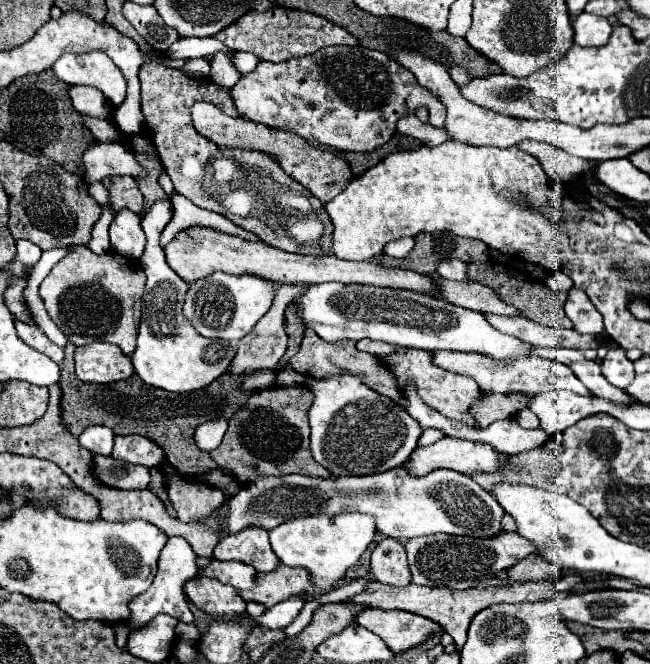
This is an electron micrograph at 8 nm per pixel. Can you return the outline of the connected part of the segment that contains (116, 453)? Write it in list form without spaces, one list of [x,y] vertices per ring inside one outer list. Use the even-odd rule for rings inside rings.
[[[121,435],[121,437],[115,437],[115,447],[113,447],[111,457],[125,461],[125,463],[157,467],[165,459],[165,453],[161,451],[161,447],[157,443],[153,443],[147,437]]]

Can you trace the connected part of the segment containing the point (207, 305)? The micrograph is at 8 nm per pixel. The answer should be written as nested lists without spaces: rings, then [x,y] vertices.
[[[213,273],[205,279],[199,279],[191,283],[185,303],[183,303],[183,315],[191,321],[191,325],[197,329],[203,337],[217,337],[227,341],[237,341],[245,337],[255,323],[269,311],[277,287],[267,281],[253,275],[227,275],[227,273]]]

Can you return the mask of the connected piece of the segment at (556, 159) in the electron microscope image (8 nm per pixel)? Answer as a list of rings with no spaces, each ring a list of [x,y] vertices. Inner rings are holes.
[[[521,141],[517,145],[521,151],[527,151],[531,155],[535,155],[543,169],[559,181],[571,181],[575,177],[579,177],[581,171],[589,171],[589,167],[593,165],[591,161],[583,161],[577,157],[571,157],[569,153],[557,149],[557,147],[549,147],[547,143],[537,143],[537,141]]]

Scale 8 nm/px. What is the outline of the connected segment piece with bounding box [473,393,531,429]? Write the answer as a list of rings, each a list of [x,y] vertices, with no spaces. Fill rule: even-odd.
[[[485,393],[483,403],[473,407],[473,415],[477,419],[477,425],[483,429],[497,419],[515,417],[517,411],[529,407],[529,399],[531,397],[525,397],[525,395],[519,395],[519,393],[507,393],[507,395]]]

